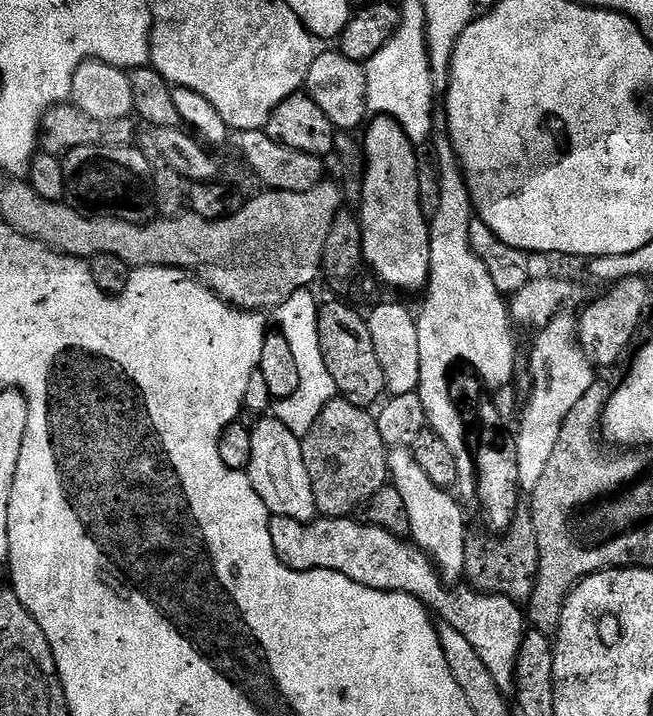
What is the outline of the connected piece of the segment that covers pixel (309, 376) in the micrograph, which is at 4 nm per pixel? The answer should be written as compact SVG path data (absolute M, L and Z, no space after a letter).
M311 291L296 292L287 302L280 305L278 315L280 315L279 335L290 342L290 350L294 354L294 362L298 366L298 390L290 394L290 398L282 398L275 401L274 418L290 430L290 434L304 437L310 434L310 426L318 422L318 414L332 400L337 399L338 391L334 379L330 376L330 371L326 368L326 360L322 356L322 346L319 345L318 336L318 301L312 297Z

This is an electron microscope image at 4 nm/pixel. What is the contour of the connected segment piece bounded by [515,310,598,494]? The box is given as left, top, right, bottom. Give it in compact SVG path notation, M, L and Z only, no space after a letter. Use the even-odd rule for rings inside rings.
M562 310L556 315L552 321L547 324L547 326L542 329L539 333L540 336L536 341L532 344L532 393L528 396L528 405L523 405L522 415L519 417L520 420L520 432L517 431L515 433L516 437L516 449L518 450L518 482L520 484L520 491L524 494L530 494L534 490L534 486L538 486L538 481L542 479L542 473L546 471L546 462L550 459L550 454L554 450L554 445L558 443L558 434L562 430L562 422L566 422L566 414L570 414L570 410L574 410L575 404L582 399L582 394L586 394L586 390L590 390L590 386L594 383L597 383L598 380L598 372L594 367L591 360L588 359L586 353L584 353L583 348L580 347L578 343L578 320L575 315L571 316L571 311Z

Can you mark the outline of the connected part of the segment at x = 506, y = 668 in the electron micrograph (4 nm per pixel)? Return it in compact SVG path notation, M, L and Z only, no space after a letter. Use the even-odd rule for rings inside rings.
M272 516L268 522L270 542L274 542L280 562L295 572L334 570L346 574L346 578L354 578L354 582L362 586L370 586L370 590L401 592L418 598L425 608L435 613L443 623L454 626L454 630L474 646L478 658L482 658L486 670L490 670L498 690L511 693L516 686L518 650L526 631L525 609L510 598L481 594L468 586L451 592L448 589L451 587L440 579L431 558L415 544L357 520L317 518L298 522L294 518Z

